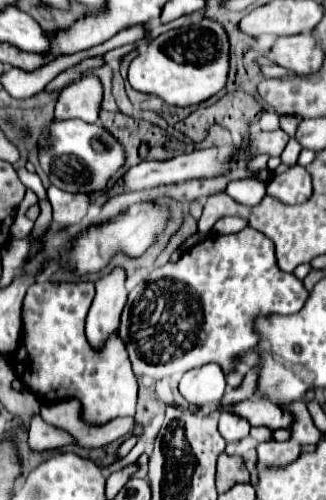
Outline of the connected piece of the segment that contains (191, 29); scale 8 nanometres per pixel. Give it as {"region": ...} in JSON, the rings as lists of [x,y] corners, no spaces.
{"region":[[[213,19],[171,29],[153,39],[129,65],[133,89],[161,97],[175,107],[189,107],[207,101],[225,87],[229,71],[229,41],[225,29]]]}

